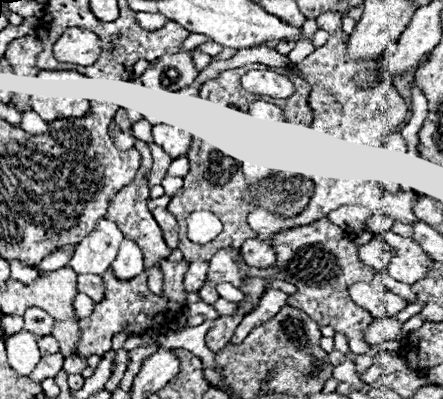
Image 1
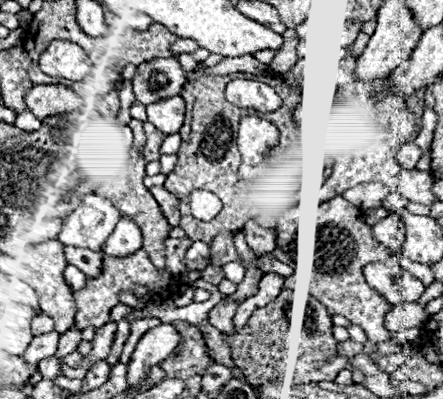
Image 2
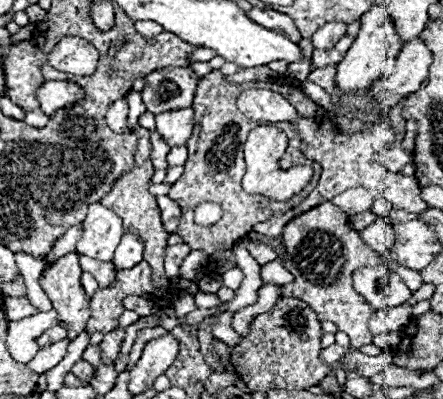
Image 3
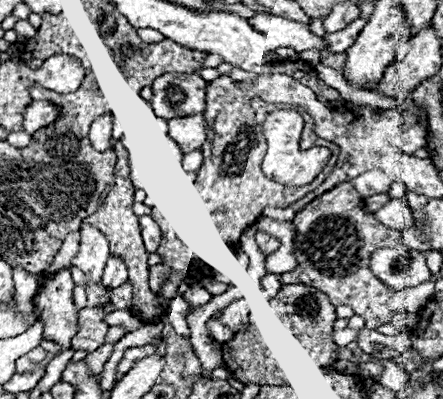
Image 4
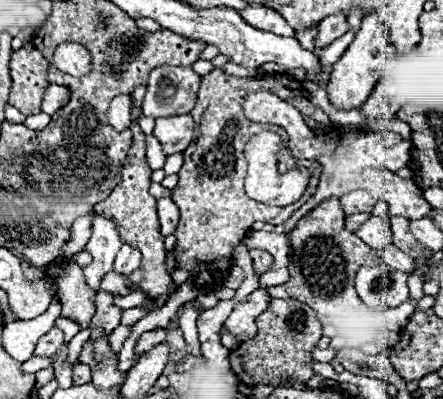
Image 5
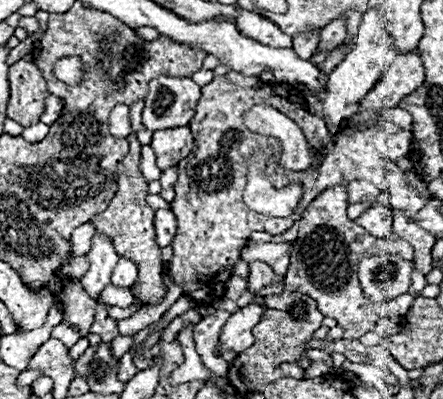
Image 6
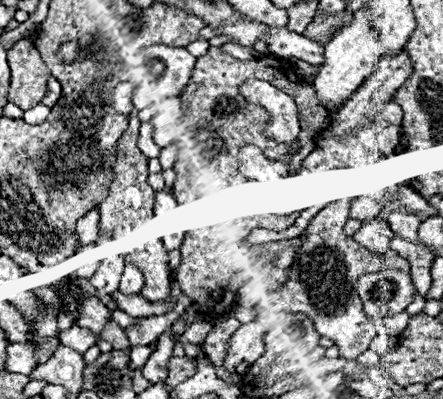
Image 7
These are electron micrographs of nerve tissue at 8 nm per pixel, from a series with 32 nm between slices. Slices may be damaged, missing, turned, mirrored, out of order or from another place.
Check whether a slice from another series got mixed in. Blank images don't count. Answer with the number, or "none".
none

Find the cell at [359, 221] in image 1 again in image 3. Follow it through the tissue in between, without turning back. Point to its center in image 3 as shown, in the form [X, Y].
[355, 201]

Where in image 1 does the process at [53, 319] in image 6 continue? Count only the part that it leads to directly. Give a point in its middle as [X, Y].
[24, 353]

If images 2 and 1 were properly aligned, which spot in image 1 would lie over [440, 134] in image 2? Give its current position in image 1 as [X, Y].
[428, 124]

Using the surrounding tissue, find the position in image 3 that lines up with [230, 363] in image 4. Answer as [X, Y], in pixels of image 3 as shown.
[238, 368]

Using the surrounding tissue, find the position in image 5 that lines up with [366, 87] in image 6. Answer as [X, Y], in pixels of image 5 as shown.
[364, 97]

